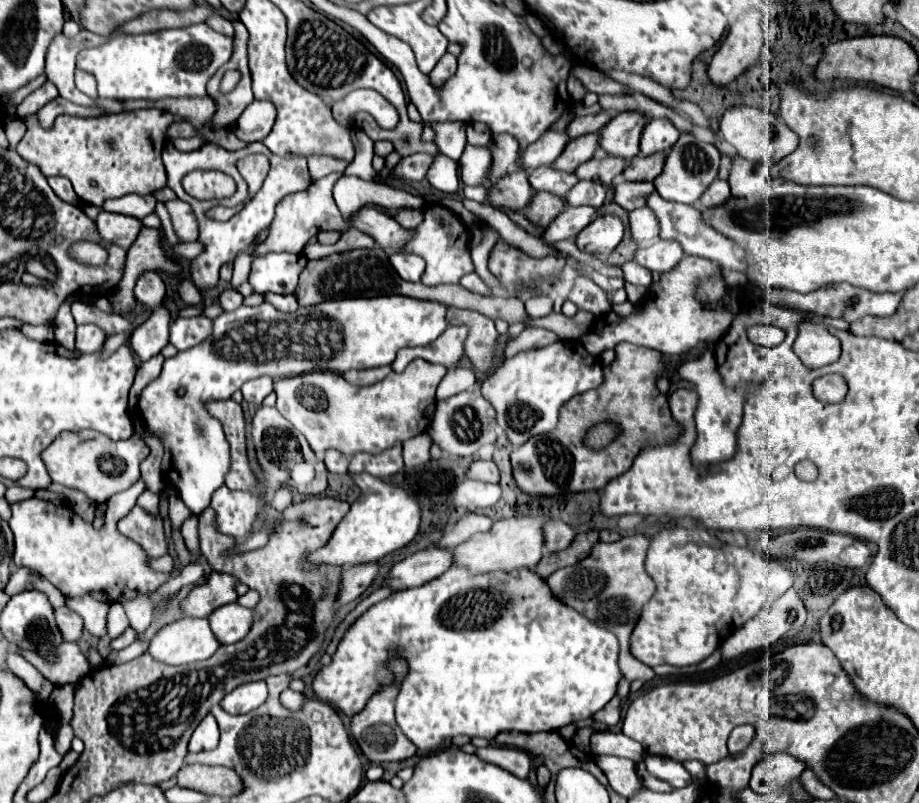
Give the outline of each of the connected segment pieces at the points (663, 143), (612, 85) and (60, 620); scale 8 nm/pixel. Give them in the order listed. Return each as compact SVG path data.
M650 119L644 125L644 133L642 133L642 141L640 141L642 155L652 155L656 151L670 149L678 141L678 137L680 137L680 131L672 125L672 121Z
M576 65L576 67L572 69L572 75L574 75L588 91L592 91L592 93L596 93L596 95L604 95L604 93L608 93L608 95L614 93L614 95L616 95L616 93L620 93L620 91L626 89L624 85L616 83L614 79L610 79L608 75L600 73L598 69L592 69L592 67Z
M68 607L54 609L54 615L56 615L56 623L60 627L60 633L62 633L64 641L78 641L80 635L82 635L82 629L84 629L80 615L74 613Z

